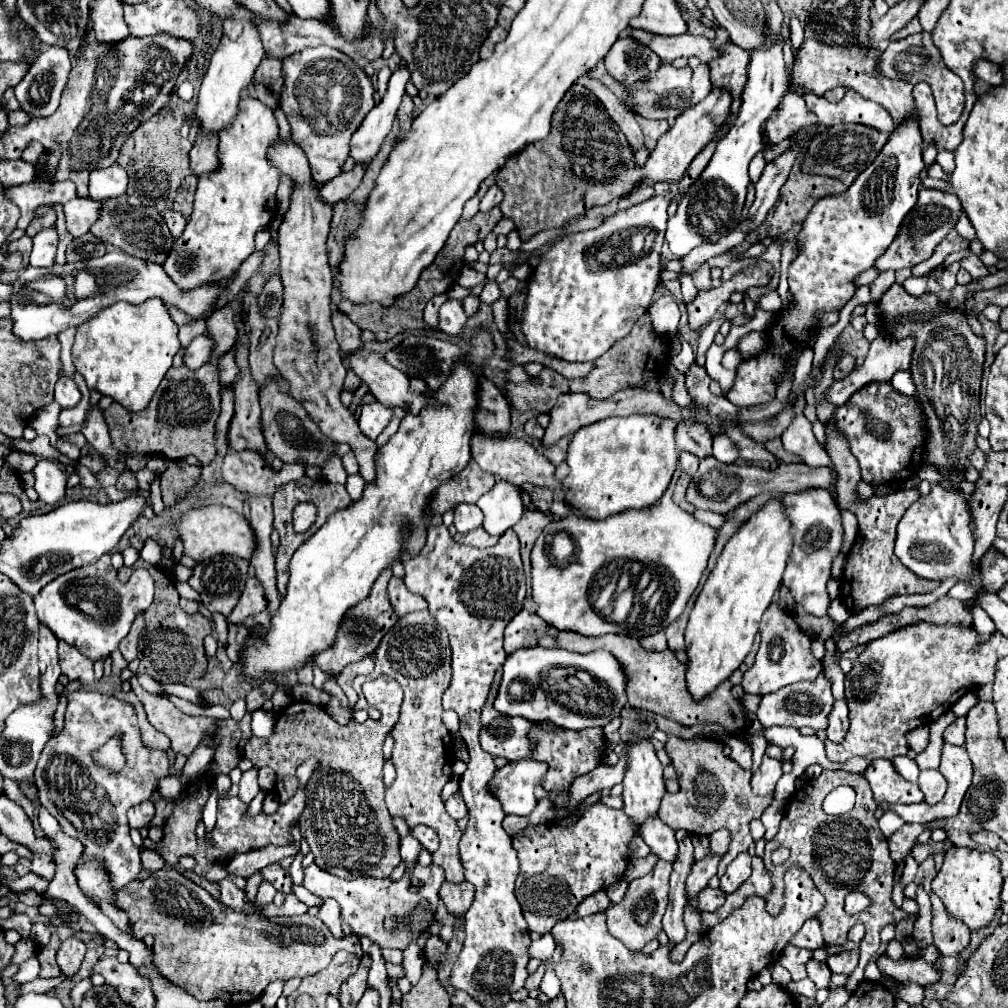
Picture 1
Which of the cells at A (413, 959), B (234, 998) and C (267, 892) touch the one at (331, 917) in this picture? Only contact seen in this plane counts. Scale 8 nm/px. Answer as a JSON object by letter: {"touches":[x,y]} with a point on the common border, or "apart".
{"A":"apart","B":{"touches":[328,928]},"C":"apart"}

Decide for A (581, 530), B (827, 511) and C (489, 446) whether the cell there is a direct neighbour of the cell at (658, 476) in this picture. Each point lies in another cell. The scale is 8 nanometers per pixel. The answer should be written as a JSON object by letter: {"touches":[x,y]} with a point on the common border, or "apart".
{"A":{"touches":[635,508]},"B":"apart","C":{"touches":[563,489]}}

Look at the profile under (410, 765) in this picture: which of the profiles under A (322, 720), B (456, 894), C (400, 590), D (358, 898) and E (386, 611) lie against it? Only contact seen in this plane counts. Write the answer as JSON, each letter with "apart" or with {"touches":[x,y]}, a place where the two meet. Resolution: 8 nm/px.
{"A":{"touches":[386,805]},"B":{"touches":[455,882]},"C":{"touches":[412,611]},"D":{"touches":[443,869]},"E":{"touches":[383,635]}}

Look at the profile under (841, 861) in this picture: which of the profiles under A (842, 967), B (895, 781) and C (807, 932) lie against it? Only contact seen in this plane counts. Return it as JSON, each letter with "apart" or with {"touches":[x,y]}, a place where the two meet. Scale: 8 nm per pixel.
{"A":{"touches":[857,963]},"B":{"touches":[870,787]},"C":{"touches":[820,929]}}

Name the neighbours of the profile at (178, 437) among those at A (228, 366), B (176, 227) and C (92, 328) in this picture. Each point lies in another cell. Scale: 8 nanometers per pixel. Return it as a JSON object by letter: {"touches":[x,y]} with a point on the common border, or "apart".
{"A":{"touches":[218,375]},"B":"apart","C":{"touches":[148,401]}}

